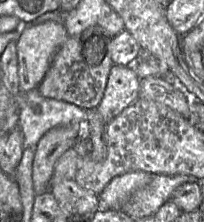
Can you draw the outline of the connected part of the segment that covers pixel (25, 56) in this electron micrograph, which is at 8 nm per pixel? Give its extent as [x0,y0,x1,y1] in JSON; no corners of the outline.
[17,20,68,92]

